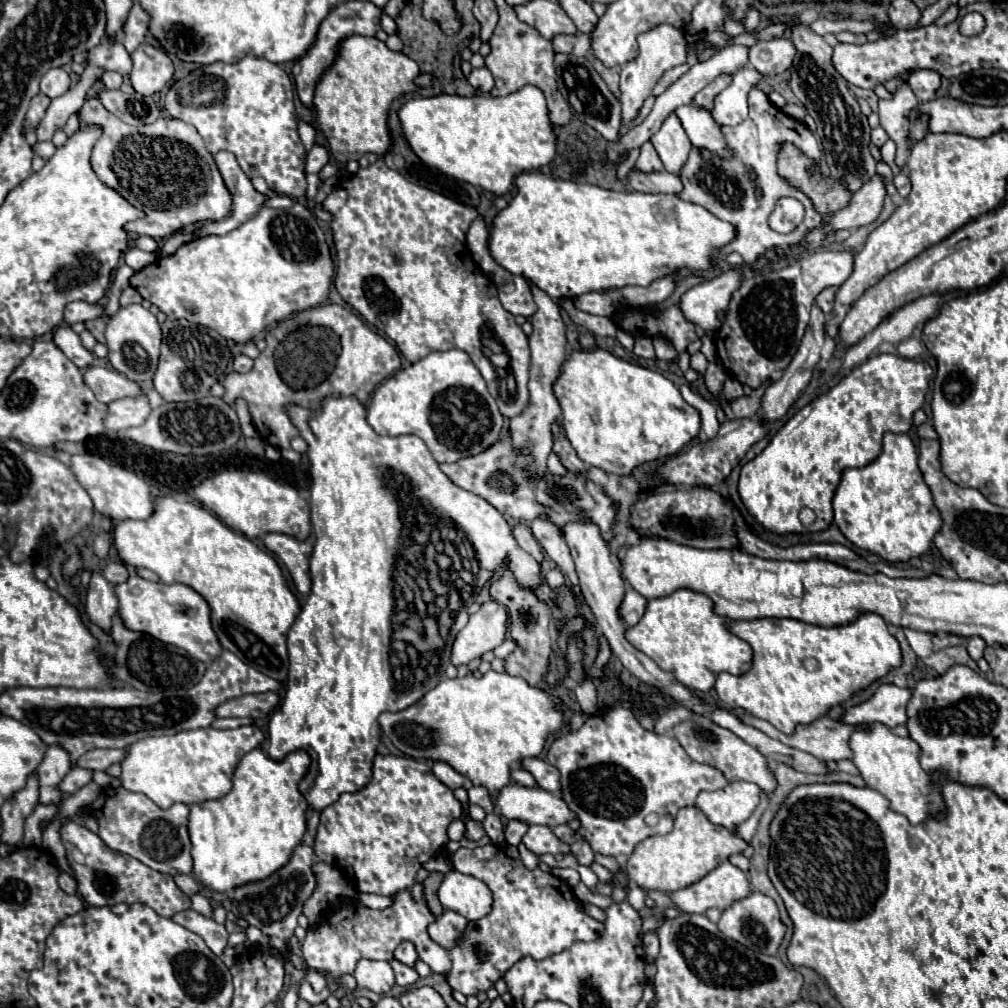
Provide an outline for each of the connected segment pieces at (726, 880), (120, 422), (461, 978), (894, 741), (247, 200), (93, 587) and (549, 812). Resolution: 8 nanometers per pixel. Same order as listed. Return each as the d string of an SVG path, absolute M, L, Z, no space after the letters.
M720 863L700 881L668 893L674 905L684 913L706 913L706 909L724 909L732 899L742 899L750 893L750 883L738 867L730 863Z
M144 395L140 399L118 399L108 405L104 427L110 431L122 431L128 427L136 427L144 423L144 419L150 415L150 405Z
M492 843L474 849L460 847L452 855L452 863L460 873L474 875L476 879L484 881L494 895L492 911L478 921L470 921L458 935L456 945L448 949L452 969L448 971L446 981L452 989L464 995L488 991L512 965L524 957L534 957L540 961L560 953L574 941L592 941L604 931L600 921L580 911L580 903L564 881L540 869L528 871L522 861L510 859L504 849Z
M862 723L850 735L848 741L854 757L852 763L858 767L864 783L884 795L894 813L908 817L912 825L926 821L930 815L942 817L942 797L938 789L930 787L930 775L918 763L918 747L910 737L896 737L882 723Z
M218 151L214 155L214 161L222 173L222 179L232 195L232 215L222 221L224 231L236 229L240 223L248 221L266 201L266 195L256 193L252 187L252 181L244 175L240 165L236 163L236 157L228 151Z
M92 571L88 597L86 597L86 613L88 619L98 625L102 631L110 633L112 617L118 611L118 599L114 595L114 585L108 583L98 571Z
M518 783L506 785L494 799L494 807L496 813L508 821L516 819L526 825L536 823L554 827L574 819L572 811L558 793L550 793L540 787L524 787Z

